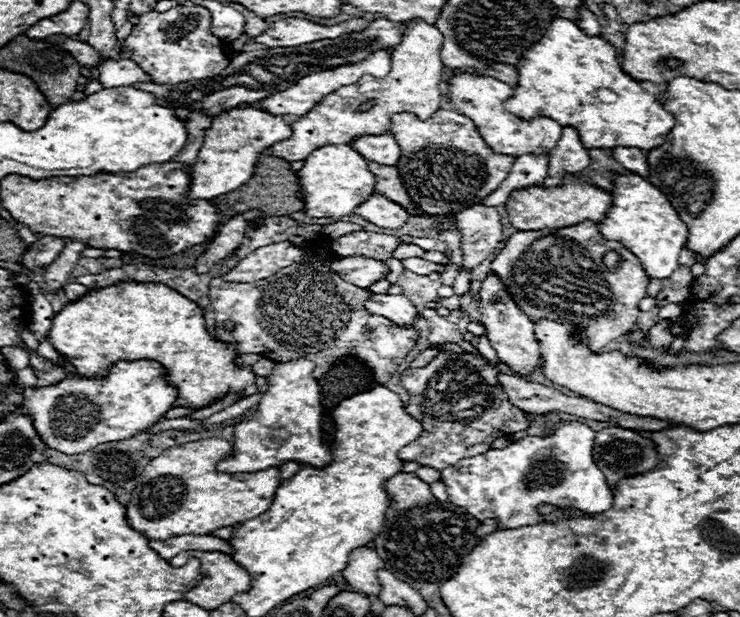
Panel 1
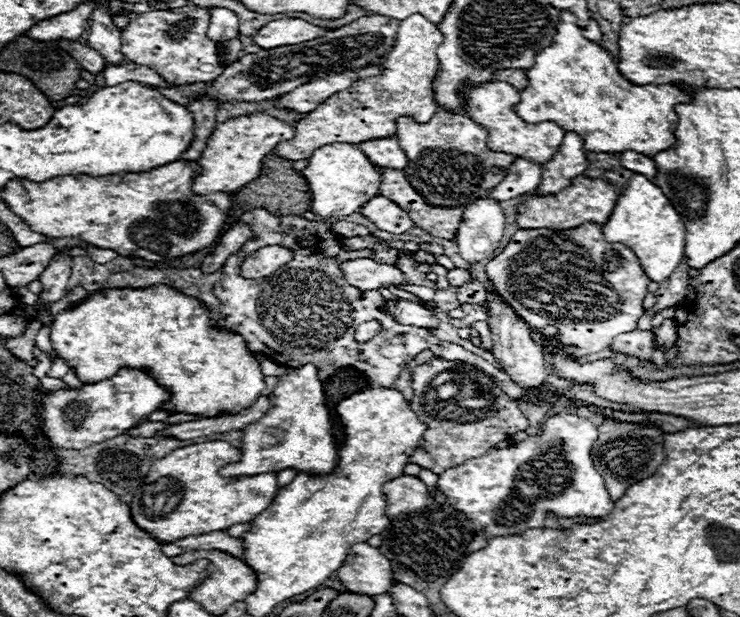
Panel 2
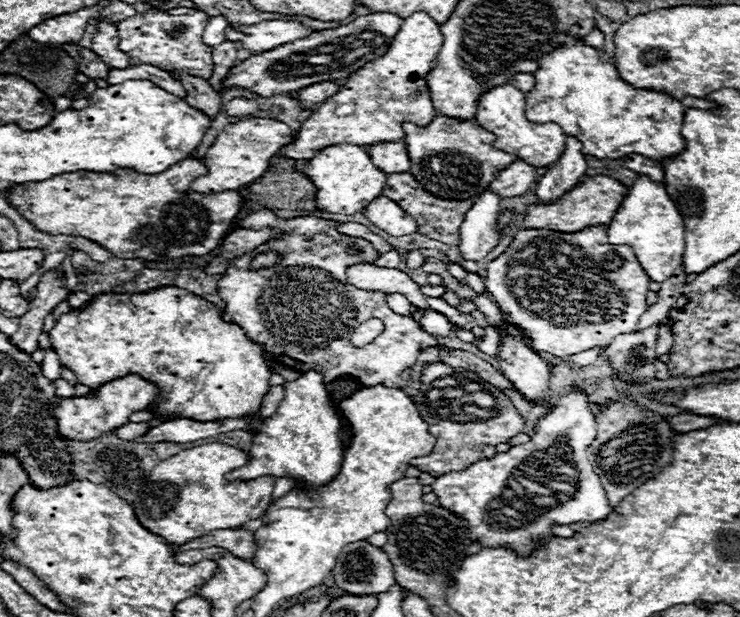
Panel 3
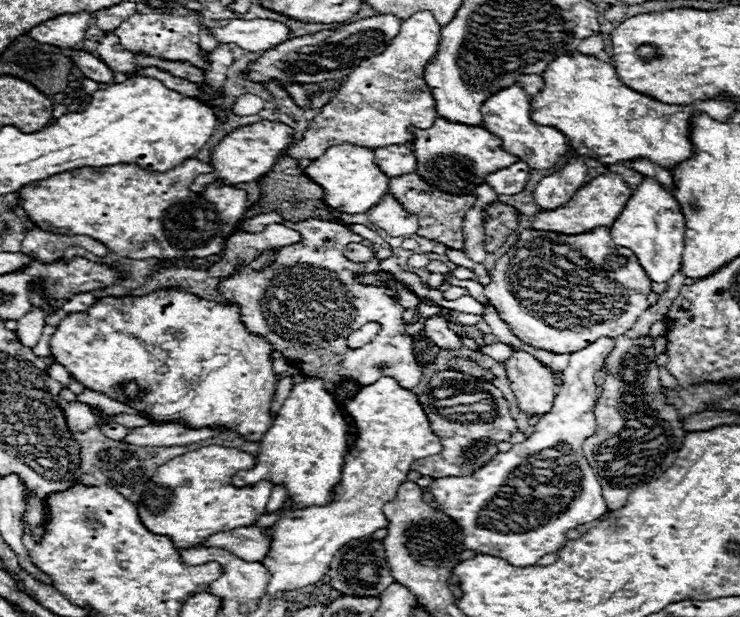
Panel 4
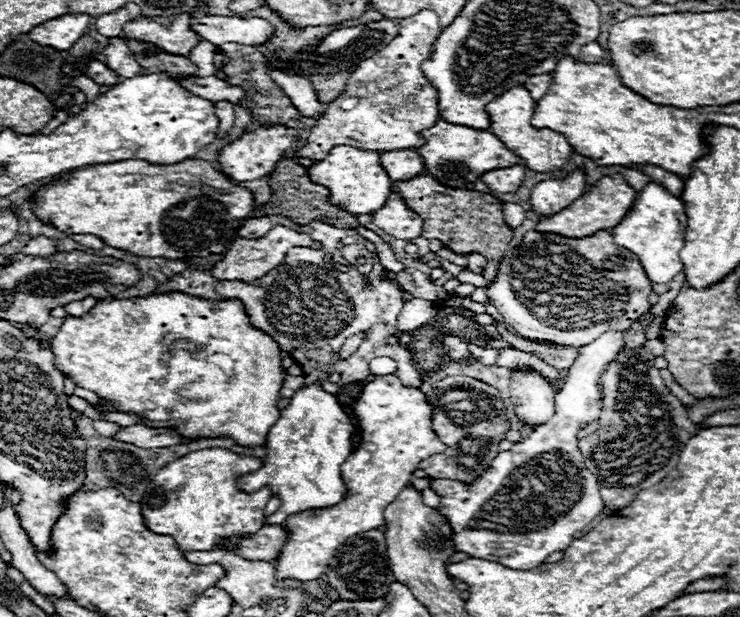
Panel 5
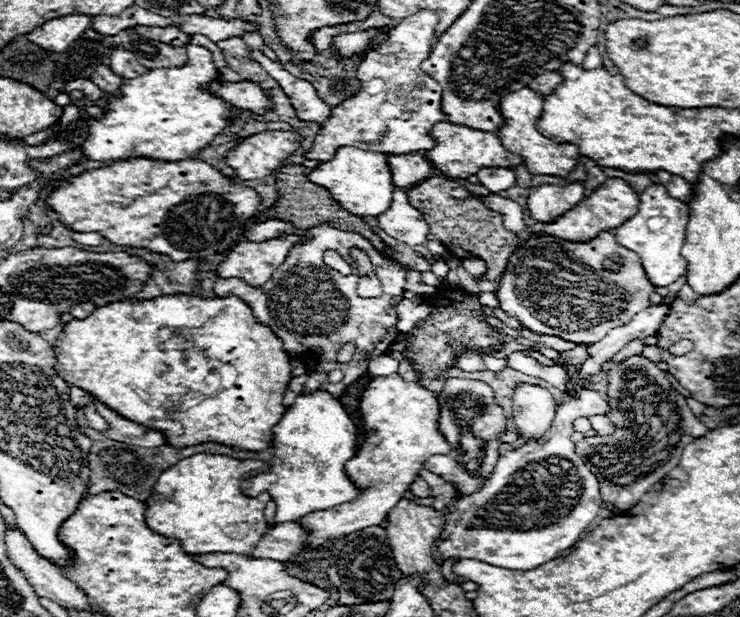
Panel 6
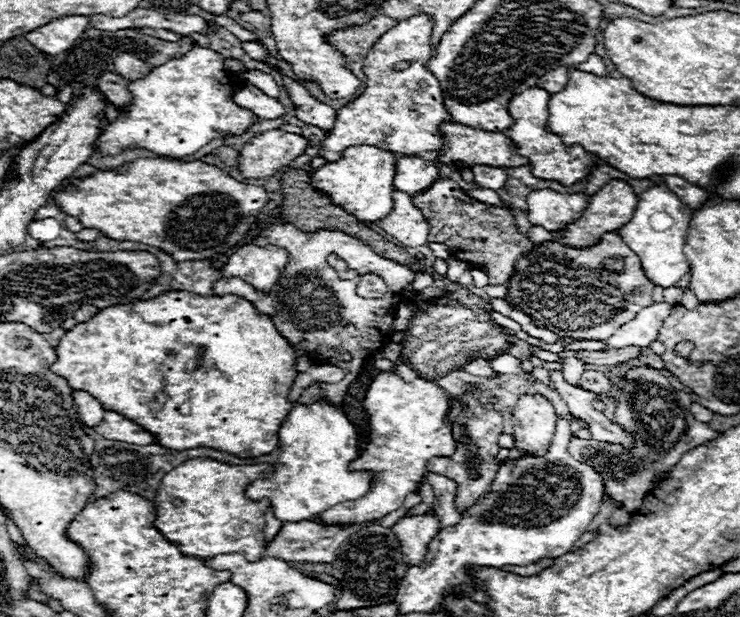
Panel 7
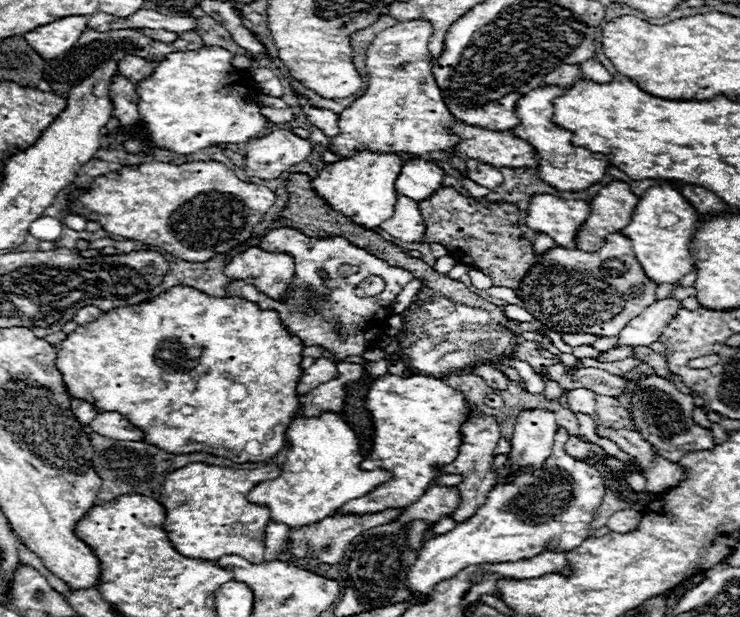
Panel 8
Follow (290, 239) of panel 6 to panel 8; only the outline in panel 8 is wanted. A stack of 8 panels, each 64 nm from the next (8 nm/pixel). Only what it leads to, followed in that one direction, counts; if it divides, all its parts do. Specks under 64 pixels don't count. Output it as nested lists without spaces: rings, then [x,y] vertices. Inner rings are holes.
[[[256,246],[236,254],[224,268],[224,274],[232,280],[244,280],[256,286],[266,296],[280,298],[294,272],[292,256],[284,252],[264,252]],[[242,262],[246,268],[242,268]]]

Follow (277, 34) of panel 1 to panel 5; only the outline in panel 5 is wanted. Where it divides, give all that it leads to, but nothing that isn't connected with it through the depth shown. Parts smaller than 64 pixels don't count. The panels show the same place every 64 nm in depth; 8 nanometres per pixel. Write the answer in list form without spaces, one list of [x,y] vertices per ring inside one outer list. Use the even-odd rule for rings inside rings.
[[[202,16],[192,18],[192,28],[214,46],[222,46],[226,42],[238,42],[244,46],[260,46],[268,44],[274,28],[264,18],[238,18],[238,16]]]

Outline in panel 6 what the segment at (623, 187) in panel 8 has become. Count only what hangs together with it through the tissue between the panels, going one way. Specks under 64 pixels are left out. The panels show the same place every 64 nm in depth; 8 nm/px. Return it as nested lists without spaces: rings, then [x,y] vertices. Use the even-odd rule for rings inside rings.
[[[608,178],[602,182],[590,196],[586,196],[580,204],[576,204],[572,210],[556,218],[554,222],[544,226],[544,232],[562,240],[572,240],[572,242],[586,242],[602,230],[618,228],[622,222],[626,222],[634,212],[638,210],[638,194],[622,180],[622,178]]]

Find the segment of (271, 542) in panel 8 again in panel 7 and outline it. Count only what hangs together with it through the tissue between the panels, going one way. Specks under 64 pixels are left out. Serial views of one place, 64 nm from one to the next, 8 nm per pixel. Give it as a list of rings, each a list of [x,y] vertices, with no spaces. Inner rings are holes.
[[[270,506],[270,508],[266,510],[266,542],[270,542],[272,536],[278,534],[280,528],[282,528],[282,522],[274,518],[274,508]]]

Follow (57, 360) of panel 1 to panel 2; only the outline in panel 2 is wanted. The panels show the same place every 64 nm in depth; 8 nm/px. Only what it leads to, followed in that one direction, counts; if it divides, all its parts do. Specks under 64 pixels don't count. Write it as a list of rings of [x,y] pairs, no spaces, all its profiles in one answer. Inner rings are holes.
[[[60,358],[53,361],[51,369],[47,372],[48,377],[62,378],[69,371],[69,366]]]

